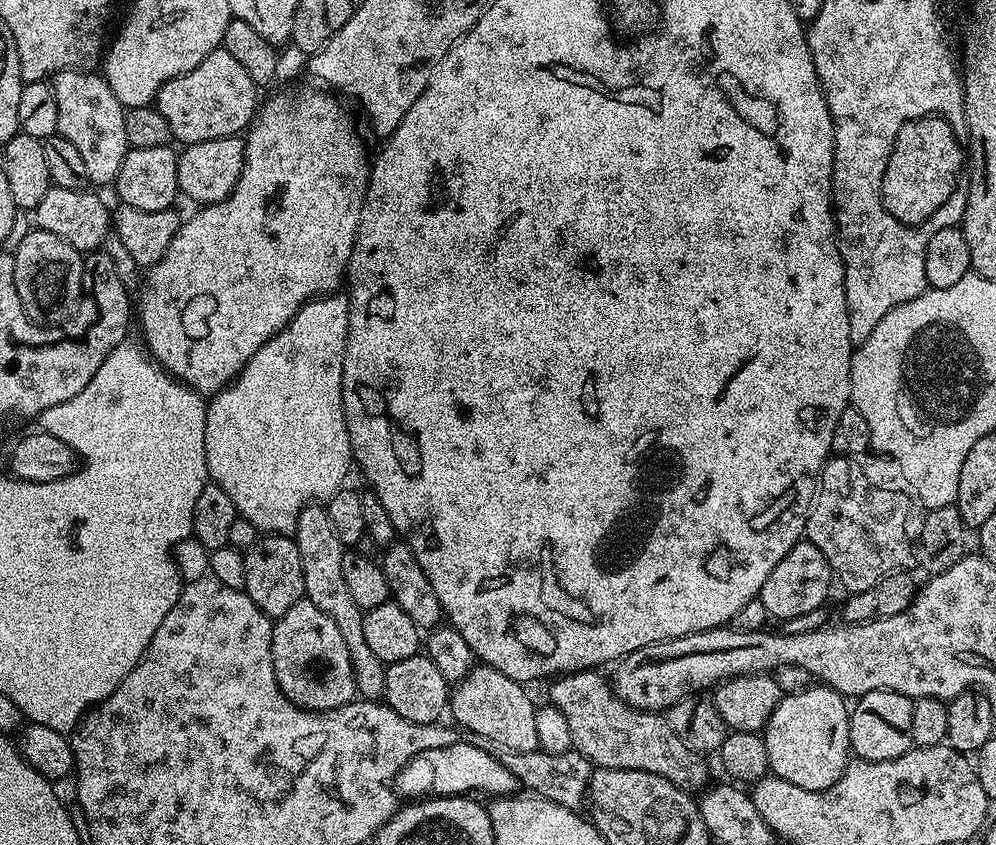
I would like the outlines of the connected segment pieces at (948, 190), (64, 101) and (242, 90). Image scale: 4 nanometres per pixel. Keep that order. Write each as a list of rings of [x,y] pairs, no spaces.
[[[938,114],[912,119],[903,124],[883,172],[880,191],[883,208],[892,217],[908,227],[916,227],[930,214],[936,213],[949,200],[950,194],[957,191],[960,164],[963,165],[966,160],[958,140],[957,133]]]
[[[66,70],[65,72],[58,72],[51,77],[50,83],[54,90],[54,99],[58,102],[58,135],[66,138],[66,142],[70,142],[78,149],[78,154],[82,154],[89,185],[115,185],[116,175],[118,170],[122,170],[122,162],[129,150],[124,105],[118,102],[114,90],[110,90],[103,75],[97,74],[95,71]]]
[[[221,46],[215,48],[206,58],[202,58],[202,62],[194,66],[194,70],[178,74],[170,78],[170,82],[163,84],[156,95],[154,107],[166,120],[171,139],[176,142],[181,140],[181,145],[187,146],[198,142],[210,142],[214,138],[240,136],[257,115],[256,92],[258,85],[250,78],[250,74],[246,74],[245,68],[231,54],[226,54],[226,50]]]

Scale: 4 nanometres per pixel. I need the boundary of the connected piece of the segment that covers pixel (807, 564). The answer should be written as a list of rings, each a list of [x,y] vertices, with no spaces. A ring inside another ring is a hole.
[[[804,538],[788,551],[786,558],[782,558],[782,562],[774,566],[774,570],[770,570],[770,578],[766,578],[758,599],[762,602],[762,606],[766,606],[768,615],[773,621],[783,622],[797,618],[798,615],[809,614],[812,610],[824,608],[828,587],[833,587],[833,584],[834,577],[822,550],[818,550],[818,546],[814,546]]]

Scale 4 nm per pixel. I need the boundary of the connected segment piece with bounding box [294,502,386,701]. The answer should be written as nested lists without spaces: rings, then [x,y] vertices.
[[[323,503],[307,504],[298,516],[294,539],[298,546],[298,554],[302,558],[302,578],[304,594],[308,601],[318,610],[328,613],[328,617],[338,626],[342,638],[346,641],[346,650],[350,650],[350,662],[356,679],[356,691],[363,699],[379,701],[384,695],[385,665],[366,646],[366,637],[362,634],[364,612],[354,602],[346,581],[342,579],[342,554],[346,545],[334,534],[334,522],[330,522],[330,514]]]

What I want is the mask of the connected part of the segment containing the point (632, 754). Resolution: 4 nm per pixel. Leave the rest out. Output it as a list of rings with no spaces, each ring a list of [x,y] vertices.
[[[596,670],[573,672],[561,675],[553,683],[557,684],[552,688],[550,703],[558,710],[562,710],[562,715],[566,717],[566,722],[570,726],[573,749],[592,761],[596,768],[646,770],[650,774],[658,774],[662,778],[674,782],[674,786],[683,788],[689,794],[699,793],[709,783],[709,781],[707,782],[708,764],[704,761],[707,759],[701,753],[690,750],[690,746],[685,746],[682,743],[682,738],[678,738],[678,734],[674,734],[674,730],[670,730],[667,719],[661,713],[643,712],[619,700],[613,693],[611,683],[607,679],[603,680],[599,676],[600,674]]]

